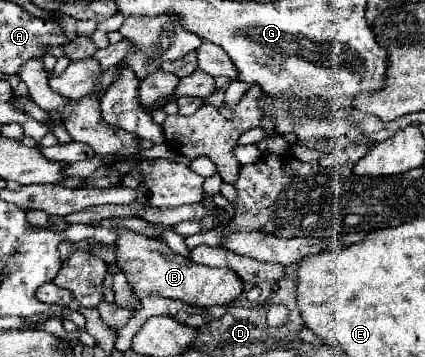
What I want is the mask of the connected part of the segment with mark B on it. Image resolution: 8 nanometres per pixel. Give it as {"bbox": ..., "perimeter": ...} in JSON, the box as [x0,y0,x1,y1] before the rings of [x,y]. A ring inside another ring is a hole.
{"bbox":[115,228,243,306],"perimeter":[[[115,228],[119,234],[117,240],[117,262],[121,272],[127,276],[133,294],[141,300],[145,296],[163,296],[181,300],[189,306],[213,306],[213,304],[231,304],[243,292],[243,282],[227,268],[207,268],[191,262],[185,256],[175,254],[165,242],[135,234],[127,228]]]}

